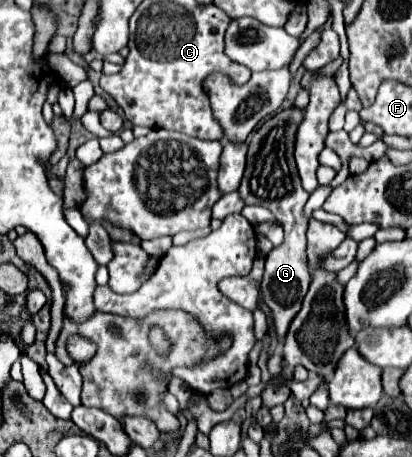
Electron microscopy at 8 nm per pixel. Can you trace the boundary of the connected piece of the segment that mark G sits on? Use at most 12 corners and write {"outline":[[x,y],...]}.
{"outline":[[291,106],[253,132],[239,186],[269,208],[283,244],[265,258],[263,298],[279,342],[311,282],[309,218]]}

